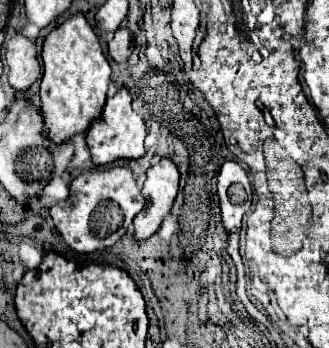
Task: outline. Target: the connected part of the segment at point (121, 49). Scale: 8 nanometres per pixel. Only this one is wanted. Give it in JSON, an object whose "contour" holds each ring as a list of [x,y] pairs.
{"contour":[[[119,28],[115,32],[115,36],[111,38],[111,42],[107,44],[107,52],[115,62],[127,62],[133,50],[133,36],[129,28]]]}

